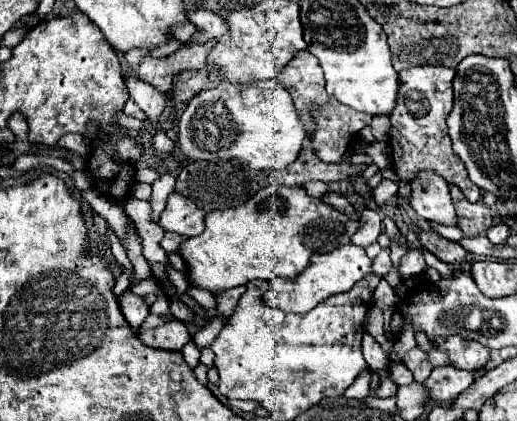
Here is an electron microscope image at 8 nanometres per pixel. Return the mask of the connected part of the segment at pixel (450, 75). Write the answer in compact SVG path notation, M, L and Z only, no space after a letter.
M410 67L400 73L402 83L398 89L398 101L394 111L390 113L392 167L404 181L410 181L410 177L414 177L420 171L434 171L442 175L448 183L460 187L460 191L470 203L478 203L482 199L482 191L470 181L462 159L458 159L458 155L452 151L452 141L446 125L446 117L452 111L454 101L454 73L454 69L446 67Z

